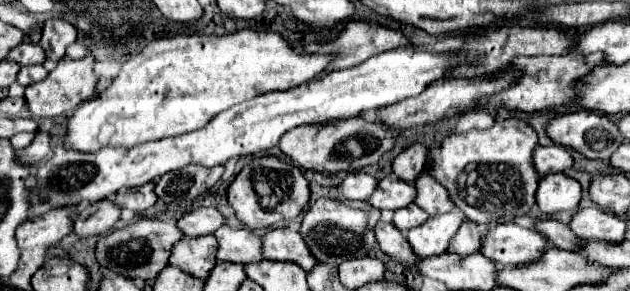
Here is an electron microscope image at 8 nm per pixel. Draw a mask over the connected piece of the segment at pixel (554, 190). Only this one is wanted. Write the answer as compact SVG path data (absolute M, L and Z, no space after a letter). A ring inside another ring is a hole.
M565 173L545 175L539 179L537 207L551 215L557 211L575 211L581 201L579 181L567 177Z

